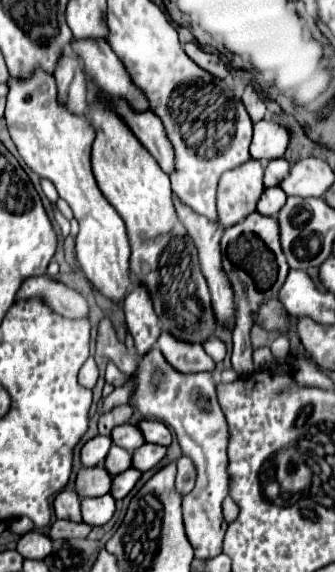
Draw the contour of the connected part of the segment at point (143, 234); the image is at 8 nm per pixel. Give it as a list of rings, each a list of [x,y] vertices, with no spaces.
[[[90,83],[88,105],[92,113],[92,125],[96,129],[96,139],[92,145],[92,171],[100,191],[104,193],[108,203],[118,211],[118,215],[126,225],[126,235],[132,247],[130,273],[134,273],[136,279],[148,289],[160,327],[164,331],[174,333],[174,337],[178,337],[180,341],[194,341],[194,343],[208,341],[214,335],[218,323],[210,309],[210,289],[198,265],[198,251],[194,249],[194,241],[190,241],[190,235],[186,233],[184,225],[178,221],[172,201],[170,179],[156,165],[156,159],[146,149],[142,149],[140,141],[130,133],[130,129],[126,129],[128,125],[124,125],[124,121],[120,121],[120,117],[114,115],[114,111],[106,111],[106,105],[96,99],[96,91],[98,87]]]

